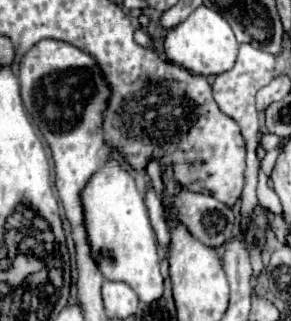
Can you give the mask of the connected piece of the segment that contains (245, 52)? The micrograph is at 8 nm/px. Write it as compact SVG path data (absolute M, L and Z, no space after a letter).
M240 44L240 52L238 52L238 60L234 64L232 70L228 72L222 72L216 76L212 88L214 88L214 100L216 104L220 106L220 110L224 114L228 114L230 118L234 118L240 128L242 128L242 134L246 138L246 148L248 148L248 154L246 154L246 186L244 186L244 192L242 192L242 224L248 222L254 206L258 204L258 198L256 198L256 182L258 182L258 158L256 158L256 136L258 136L258 112L256 112L256 104L254 104L254 96L256 92L266 86L270 80L274 78L274 56L264 52L264 50L258 50L254 48L252 44Z

